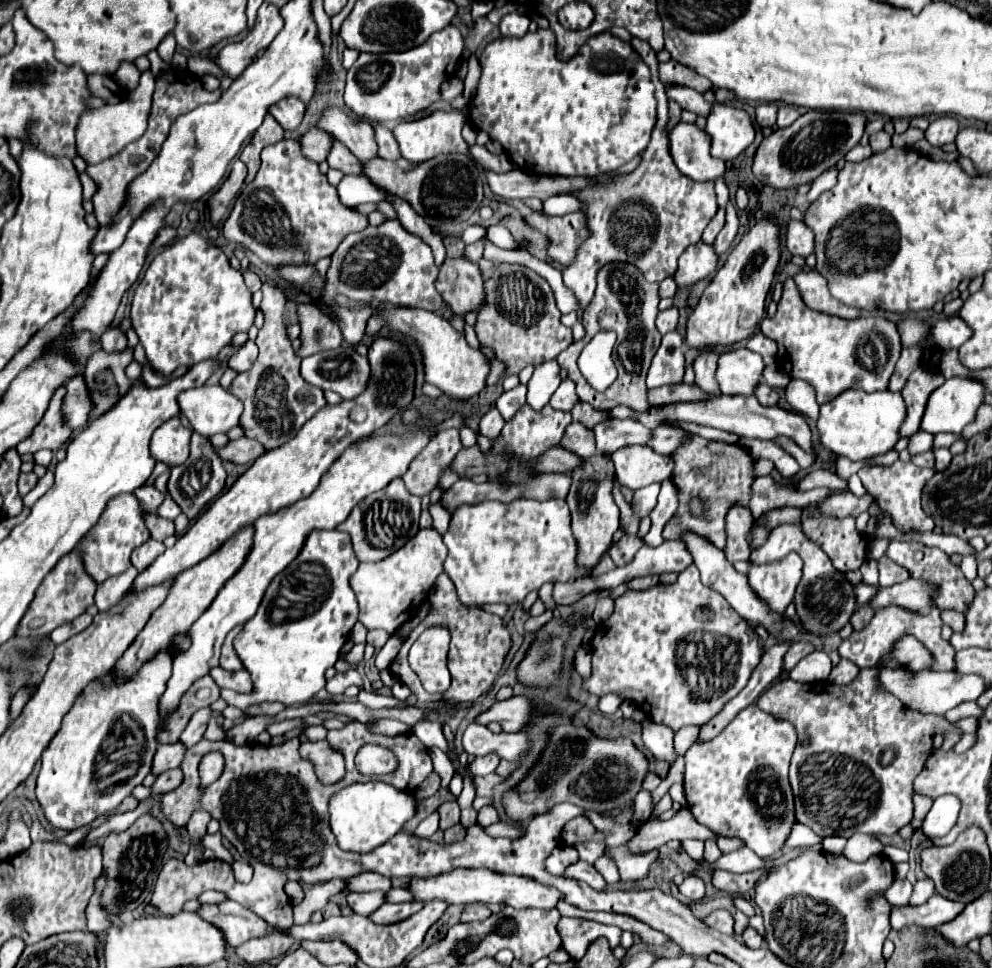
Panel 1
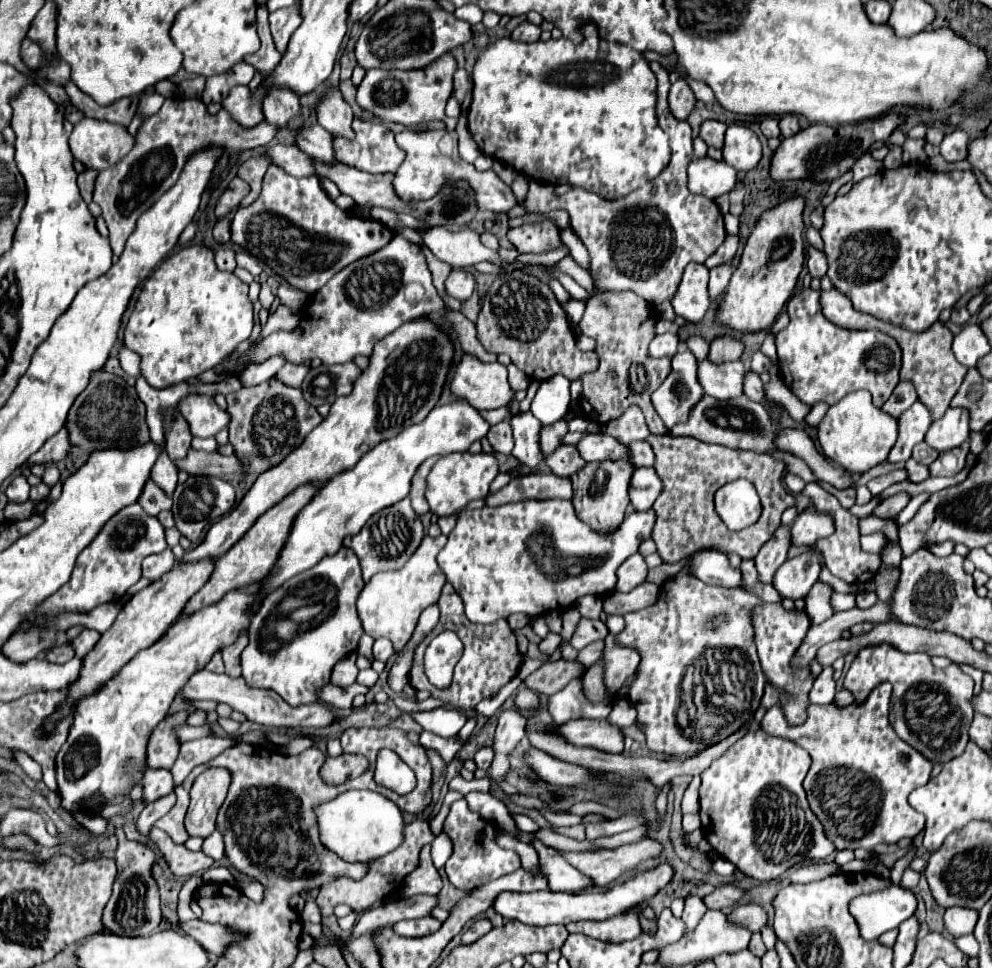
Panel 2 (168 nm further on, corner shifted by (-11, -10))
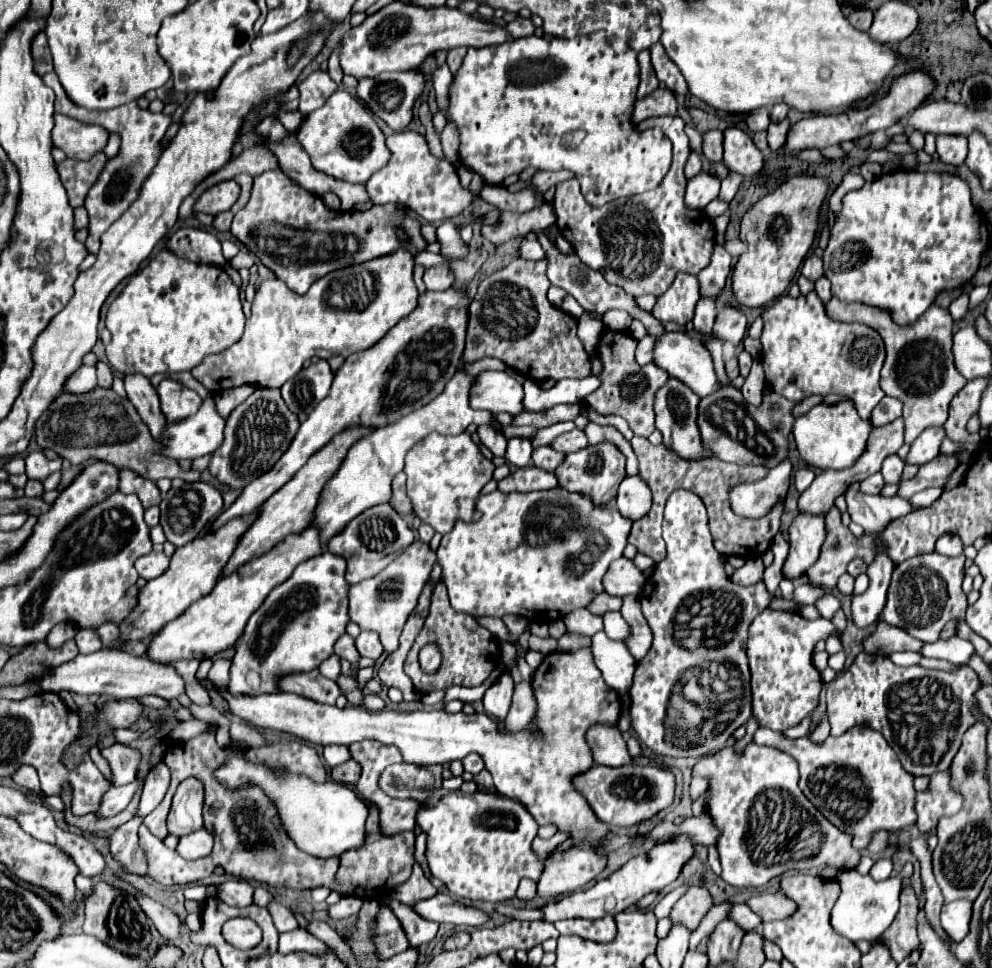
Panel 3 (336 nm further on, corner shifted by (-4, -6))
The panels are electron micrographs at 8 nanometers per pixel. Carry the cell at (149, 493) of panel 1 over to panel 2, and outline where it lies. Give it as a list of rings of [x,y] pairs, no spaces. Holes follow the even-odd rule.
[[[149,480],[143,488],[143,494],[139,498],[139,504],[143,506],[143,510],[151,516],[157,516],[161,510],[171,510],[173,506],[173,500],[153,482]]]

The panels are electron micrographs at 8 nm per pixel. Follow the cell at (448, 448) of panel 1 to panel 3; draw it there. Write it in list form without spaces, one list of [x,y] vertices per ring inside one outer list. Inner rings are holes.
[[[400,472],[394,480],[392,480],[392,498],[390,504],[394,506],[394,510],[398,510],[398,514],[408,516],[412,514],[412,504],[406,496],[406,474]]]

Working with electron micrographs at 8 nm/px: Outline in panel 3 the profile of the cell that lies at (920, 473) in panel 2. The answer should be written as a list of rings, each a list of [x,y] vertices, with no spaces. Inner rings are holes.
[[[890,454],[884,464],[882,464],[882,478],[886,484],[898,484],[900,482],[900,476],[902,476],[902,470],[904,470],[904,460],[898,458],[896,454]]]

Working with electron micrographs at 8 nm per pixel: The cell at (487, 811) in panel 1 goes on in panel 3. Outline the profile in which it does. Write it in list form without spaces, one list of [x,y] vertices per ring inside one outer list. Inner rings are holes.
[[[522,878],[518,892],[516,892],[516,898],[522,900],[522,902],[528,902],[534,896],[536,896],[536,882],[530,882],[530,878]]]

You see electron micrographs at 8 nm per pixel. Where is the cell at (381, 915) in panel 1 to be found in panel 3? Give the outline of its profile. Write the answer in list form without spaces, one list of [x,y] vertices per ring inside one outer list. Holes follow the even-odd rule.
[[[394,898],[388,900],[388,906],[396,914],[396,918],[400,920],[412,948],[418,948],[418,946],[434,940],[434,936],[438,932],[438,922],[430,922],[430,920],[422,918],[420,914],[414,912],[412,906],[406,906]]]

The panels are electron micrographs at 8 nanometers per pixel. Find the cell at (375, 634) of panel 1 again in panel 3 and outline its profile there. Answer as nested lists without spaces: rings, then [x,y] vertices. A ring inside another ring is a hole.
[[[360,632],[360,636],[356,638],[356,650],[360,652],[360,656],[372,658],[372,660],[378,660],[384,652],[380,638],[374,632]]]

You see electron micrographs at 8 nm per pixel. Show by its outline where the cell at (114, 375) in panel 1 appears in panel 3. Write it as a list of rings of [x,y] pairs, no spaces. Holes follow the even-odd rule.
[[[100,386],[82,396],[56,396],[56,400],[48,406],[48,410],[42,412],[36,422],[36,442],[40,448],[50,448],[72,464],[100,460],[116,468],[130,468],[142,478],[150,478],[152,482],[160,478],[182,478],[184,482],[194,482],[200,478],[198,472],[184,472],[176,460],[154,454],[160,446],[150,436],[142,418],[138,418],[138,412],[130,404],[130,400],[122,400],[114,390],[106,390]]]

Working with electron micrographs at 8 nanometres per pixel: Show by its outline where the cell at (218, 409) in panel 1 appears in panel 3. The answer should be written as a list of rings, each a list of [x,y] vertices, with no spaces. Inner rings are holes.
[[[162,380],[156,386],[156,394],[160,398],[160,410],[166,418],[170,418],[170,422],[192,416],[202,404],[202,398],[194,390],[174,380]]]

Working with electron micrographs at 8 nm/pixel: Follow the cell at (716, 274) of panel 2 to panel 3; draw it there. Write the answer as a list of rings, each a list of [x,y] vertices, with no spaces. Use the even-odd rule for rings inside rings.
[[[700,298],[700,302],[696,304],[696,314],[694,314],[694,330],[706,336],[714,336],[712,326],[714,326],[714,318],[716,318],[718,310],[716,310],[716,298]]]

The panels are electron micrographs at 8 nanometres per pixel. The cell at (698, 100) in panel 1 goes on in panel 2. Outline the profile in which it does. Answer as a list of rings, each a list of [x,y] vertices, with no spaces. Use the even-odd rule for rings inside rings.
[[[705,120],[705,122],[701,124],[701,134],[699,134],[699,136],[701,136],[707,144],[721,148],[721,146],[723,146],[725,130],[727,130],[727,124],[717,122],[717,120]]]

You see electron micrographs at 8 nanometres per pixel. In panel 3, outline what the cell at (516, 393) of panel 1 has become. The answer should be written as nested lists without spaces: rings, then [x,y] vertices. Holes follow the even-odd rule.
[[[510,438],[508,448],[506,448],[506,460],[514,468],[524,468],[530,464],[532,456],[532,444],[528,438]]]

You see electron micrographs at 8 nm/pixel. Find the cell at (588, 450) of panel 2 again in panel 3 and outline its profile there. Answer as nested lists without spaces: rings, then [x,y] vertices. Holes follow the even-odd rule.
[[[574,428],[572,432],[560,434],[560,436],[558,436],[550,446],[552,446],[554,450],[558,450],[558,452],[568,454],[568,452],[574,452],[574,450],[580,450],[580,448],[588,446],[588,442],[586,442],[584,432],[582,432],[580,428]]]

